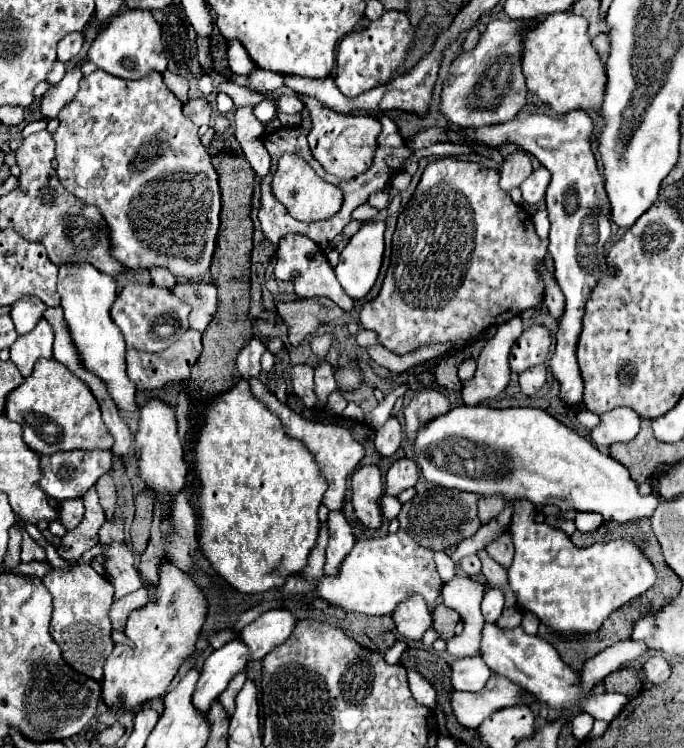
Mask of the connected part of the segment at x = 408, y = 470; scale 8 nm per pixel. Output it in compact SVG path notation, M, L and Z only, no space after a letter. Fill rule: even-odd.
M398 459L386 473L386 495L400 495L402 491L416 485L420 473L412 459Z

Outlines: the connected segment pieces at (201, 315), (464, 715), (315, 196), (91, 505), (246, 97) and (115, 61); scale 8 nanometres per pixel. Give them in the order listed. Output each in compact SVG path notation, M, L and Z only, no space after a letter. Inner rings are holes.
M178 281L172 291L174 295L178 295L180 299L192 305L190 327L200 333L206 331L212 319L212 313L216 311L216 301L218 301L216 287L212 283L202 283L202 281L190 281L190 283Z
M492 675L482 691L452 691L452 711L458 723L466 729L476 729L488 715L510 705L534 705L536 697L524 693L516 683L504 675Z
M284 153L278 159L274 177L272 177L272 195L286 205L288 213L295 219L302 222L320 221L320 219L330 219L332 215L336 215L342 207L342 191L336 185L326 183L324 179L320 179L314 169L300 157L294 153Z
M94 487L82 499L84 499L84 507L86 507L84 521L80 523L80 527L68 531L60 539L58 555L64 561L78 561L88 549L92 549L94 545L98 545L98 541L100 541L98 531L100 531L102 523L106 521L104 511L102 511L102 507L98 503L98 495L96 495Z
M225 81L219 85L219 92L230 95L236 108L246 106L252 107L260 104L265 99L272 101L275 106L278 104L278 98L270 97L268 94L257 94L251 92L247 88L230 81Z
M128 9L116 15L116 19L112 19L112 23L108 23L108 27L92 41L88 59L102 71L120 79L142 79L152 71L164 73L168 65L162 45L162 29L146 9Z

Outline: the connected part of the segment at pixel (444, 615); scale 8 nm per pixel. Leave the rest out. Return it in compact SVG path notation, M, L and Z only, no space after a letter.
M442 603L434 609L434 629L440 633L440 639L446 641L446 639L454 637L454 627L458 621L460 621L460 615L454 609L450 609Z

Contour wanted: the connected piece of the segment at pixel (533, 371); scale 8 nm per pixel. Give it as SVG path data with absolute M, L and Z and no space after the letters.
M536 365L536 367L526 369L520 375L520 389L522 389L522 393L532 395L532 393L540 391L546 385L546 381L548 381L548 369L546 369L546 365Z

